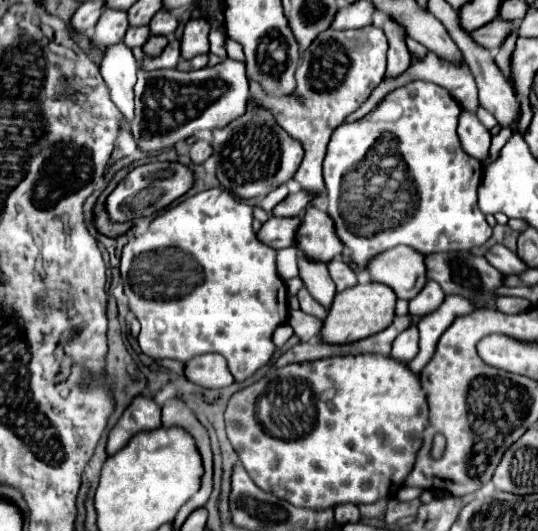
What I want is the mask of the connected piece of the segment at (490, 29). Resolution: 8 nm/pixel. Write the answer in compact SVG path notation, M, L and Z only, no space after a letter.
M492 20L492 24L484 24L484 28L478 28L476 32L470 32L470 36L476 40L476 44L480 44L482 48L498 48L502 44L502 40L506 38L506 34L512 30L512 24L506 20Z

